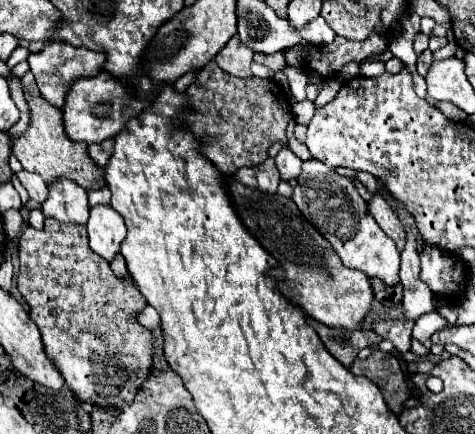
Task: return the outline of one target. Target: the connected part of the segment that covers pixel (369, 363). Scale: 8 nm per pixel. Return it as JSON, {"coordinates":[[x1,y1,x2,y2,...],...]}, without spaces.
{"coordinates":[[375,351,369,359,355,359,351,373,371,379,381,389,387,407,395,415,403,411,403,403,411,395,411,387,407,383,407,377,403,375,397,355]]}

